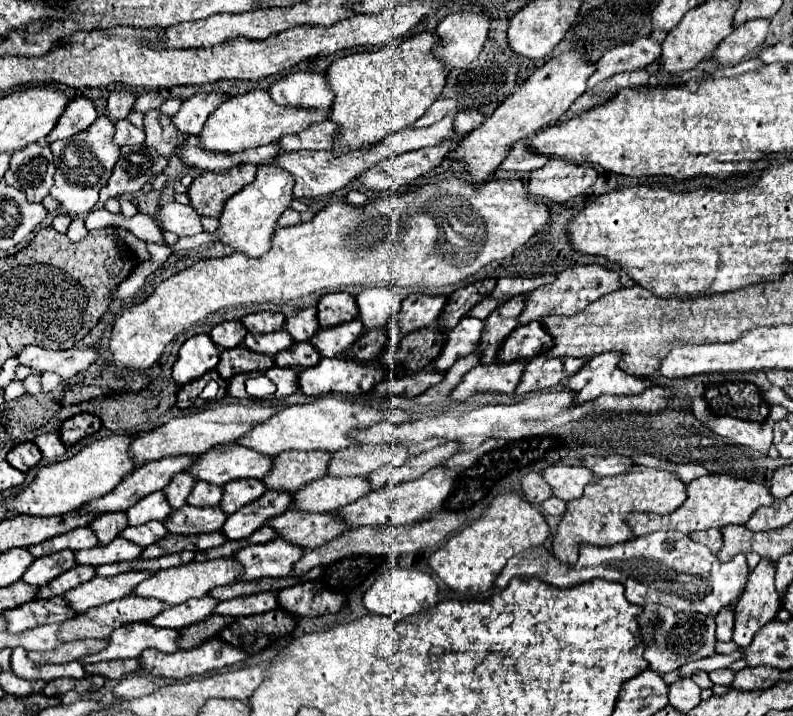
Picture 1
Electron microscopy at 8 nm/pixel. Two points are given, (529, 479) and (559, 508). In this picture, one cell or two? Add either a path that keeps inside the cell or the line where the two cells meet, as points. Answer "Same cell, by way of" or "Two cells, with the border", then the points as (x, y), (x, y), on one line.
Two cells, with the border (538, 507), (539, 504), (543, 503), (543, 500), (547, 500), (547, 498), (550, 498), (552, 495)

